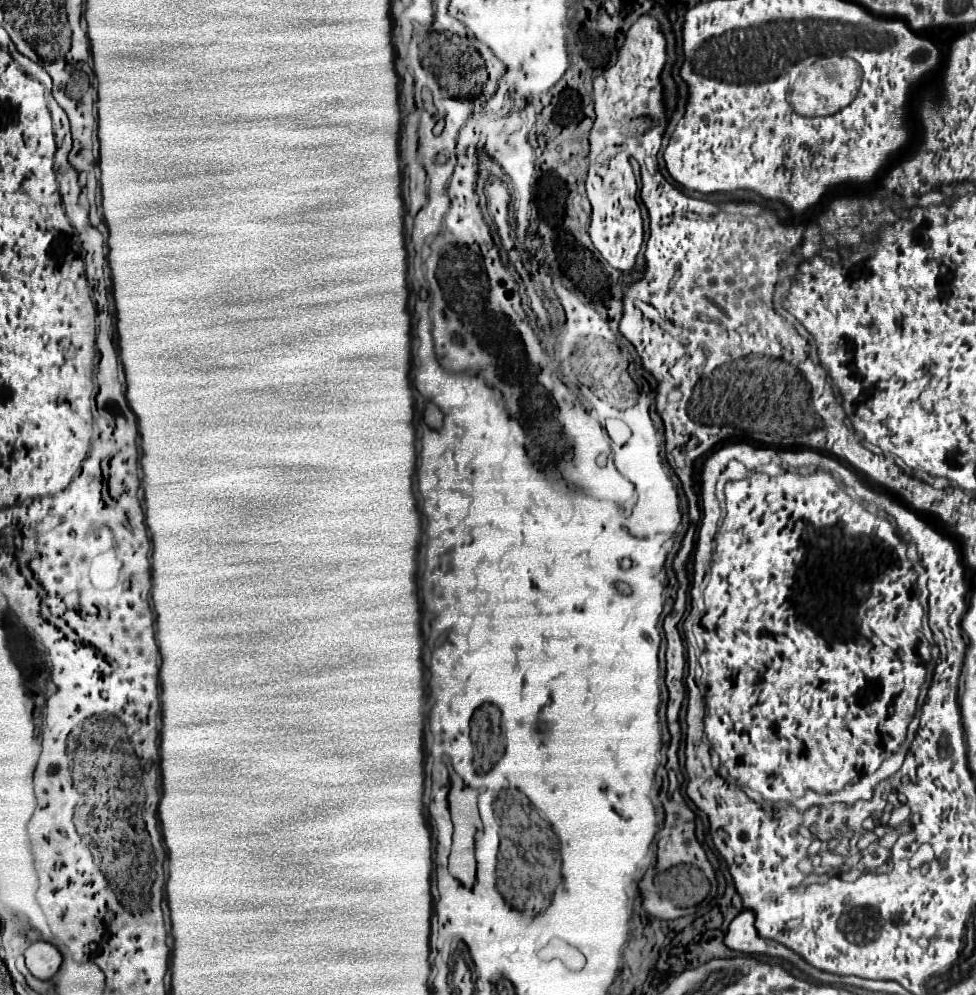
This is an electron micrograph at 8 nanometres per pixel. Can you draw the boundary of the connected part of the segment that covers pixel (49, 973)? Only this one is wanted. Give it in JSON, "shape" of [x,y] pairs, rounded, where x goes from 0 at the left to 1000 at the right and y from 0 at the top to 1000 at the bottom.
{"shape":[[[47,946],[33,948],[27,954],[25,962],[27,962],[29,976],[39,984],[53,984],[64,968],[61,956],[53,948],[47,948]]]}

